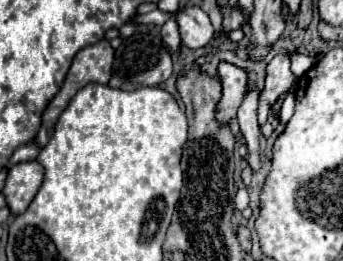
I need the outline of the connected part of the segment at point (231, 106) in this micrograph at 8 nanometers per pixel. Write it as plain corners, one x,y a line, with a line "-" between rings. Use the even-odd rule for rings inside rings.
220,62
218,72
220,72
220,80
222,80
222,100
220,100
216,118
220,122
228,124
236,116
240,98
244,98
248,76
244,74
244,70
240,70
228,62

